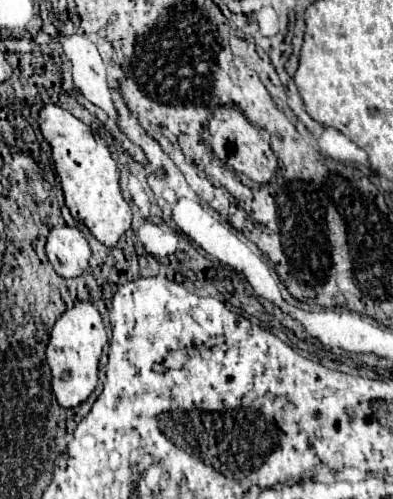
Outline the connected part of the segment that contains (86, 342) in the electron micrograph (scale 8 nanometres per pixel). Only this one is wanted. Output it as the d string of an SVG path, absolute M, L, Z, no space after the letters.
M77 301L55 323L47 345L47 363L51 367L51 387L61 407L81 405L97 385L99 357L107 343L107 331L101 313L89 301Z

